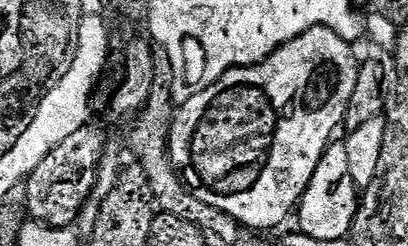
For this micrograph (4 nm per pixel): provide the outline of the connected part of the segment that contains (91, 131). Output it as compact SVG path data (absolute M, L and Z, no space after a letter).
M85 126L53 148L37 170L28 175L28 217L50 228L72 227L78 221L79 213L92 199L97 169L106 146L99 129Z

